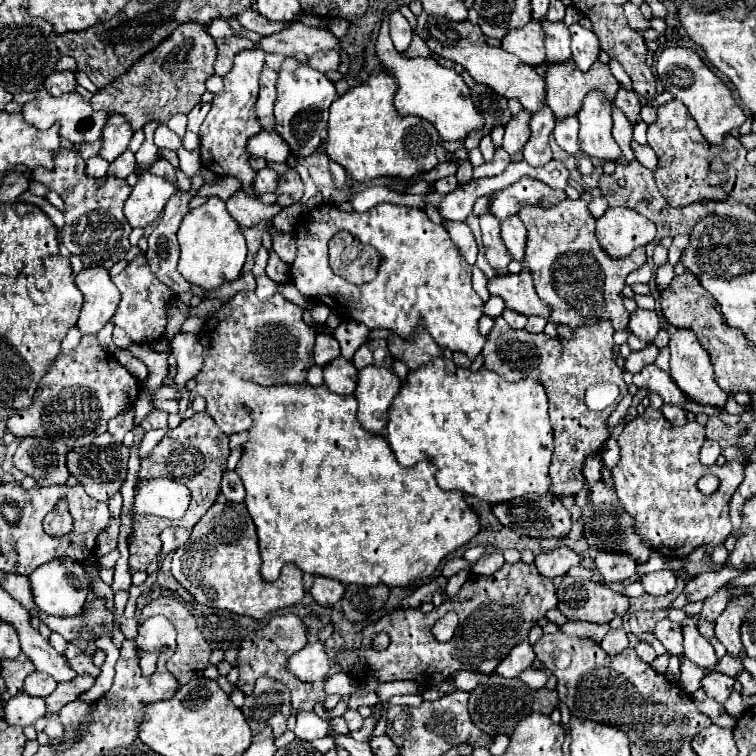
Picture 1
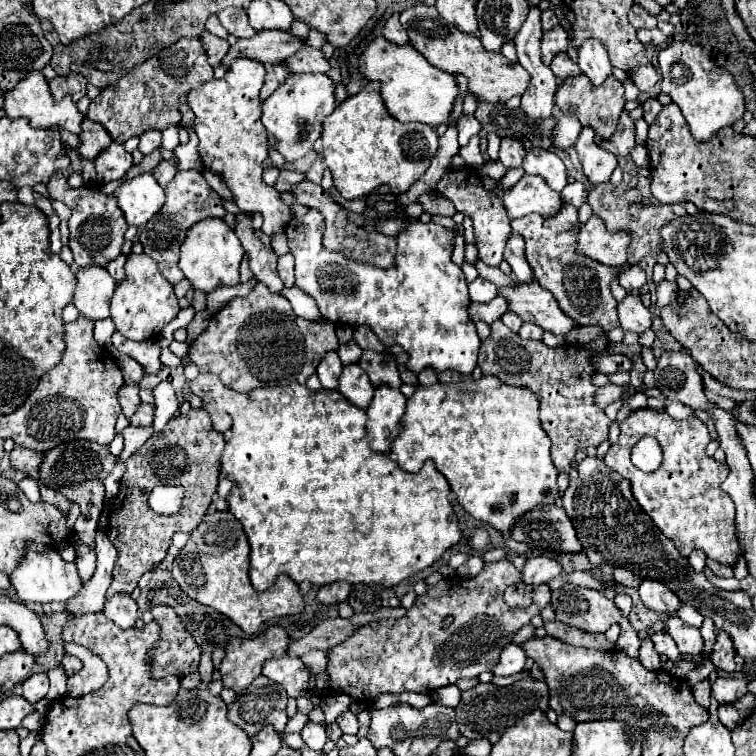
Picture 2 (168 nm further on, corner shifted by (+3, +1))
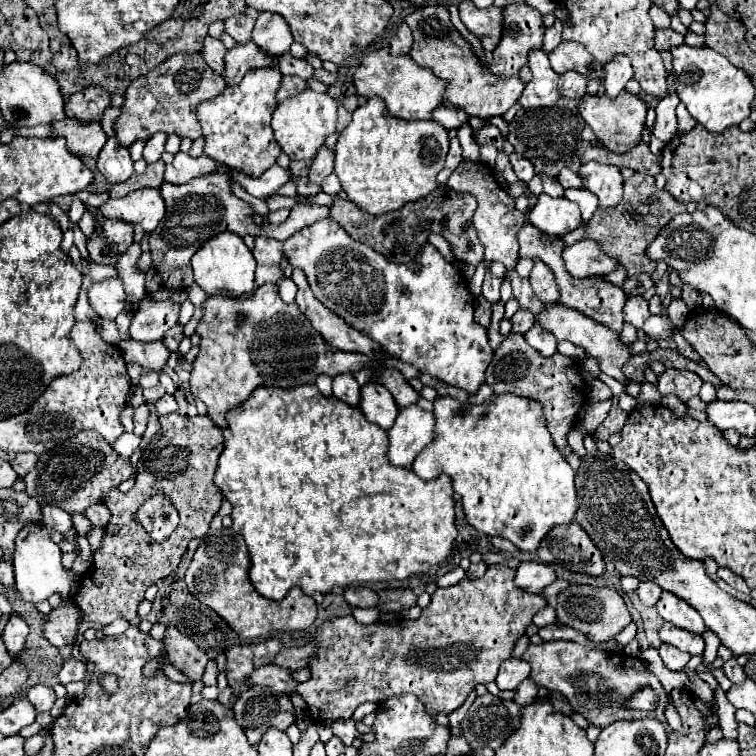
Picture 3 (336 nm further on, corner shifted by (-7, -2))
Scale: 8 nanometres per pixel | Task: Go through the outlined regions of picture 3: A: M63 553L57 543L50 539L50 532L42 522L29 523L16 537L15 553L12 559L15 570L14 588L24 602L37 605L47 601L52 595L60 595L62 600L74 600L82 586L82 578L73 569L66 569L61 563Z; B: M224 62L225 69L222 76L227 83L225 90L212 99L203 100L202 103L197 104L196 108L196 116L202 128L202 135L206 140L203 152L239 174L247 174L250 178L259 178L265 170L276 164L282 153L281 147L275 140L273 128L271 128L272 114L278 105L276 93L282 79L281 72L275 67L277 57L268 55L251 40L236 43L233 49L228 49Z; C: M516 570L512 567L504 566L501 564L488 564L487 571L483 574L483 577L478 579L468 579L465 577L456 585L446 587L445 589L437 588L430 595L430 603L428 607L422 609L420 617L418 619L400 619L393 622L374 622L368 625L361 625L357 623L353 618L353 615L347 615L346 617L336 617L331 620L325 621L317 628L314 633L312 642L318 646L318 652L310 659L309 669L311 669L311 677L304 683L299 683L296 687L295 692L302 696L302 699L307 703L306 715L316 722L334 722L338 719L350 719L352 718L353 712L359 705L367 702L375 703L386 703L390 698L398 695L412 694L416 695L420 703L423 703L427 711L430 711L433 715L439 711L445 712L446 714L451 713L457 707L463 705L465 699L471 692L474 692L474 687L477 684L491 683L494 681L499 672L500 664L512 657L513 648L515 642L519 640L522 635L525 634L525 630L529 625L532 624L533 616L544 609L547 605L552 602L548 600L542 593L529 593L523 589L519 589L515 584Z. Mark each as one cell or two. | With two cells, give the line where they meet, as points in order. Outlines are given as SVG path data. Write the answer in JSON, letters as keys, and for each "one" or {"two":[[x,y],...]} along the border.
{"A":"one","B":{"two":[[274,67],[269,65],[251,68],[238,82],[227,85]]},"C":"one"}

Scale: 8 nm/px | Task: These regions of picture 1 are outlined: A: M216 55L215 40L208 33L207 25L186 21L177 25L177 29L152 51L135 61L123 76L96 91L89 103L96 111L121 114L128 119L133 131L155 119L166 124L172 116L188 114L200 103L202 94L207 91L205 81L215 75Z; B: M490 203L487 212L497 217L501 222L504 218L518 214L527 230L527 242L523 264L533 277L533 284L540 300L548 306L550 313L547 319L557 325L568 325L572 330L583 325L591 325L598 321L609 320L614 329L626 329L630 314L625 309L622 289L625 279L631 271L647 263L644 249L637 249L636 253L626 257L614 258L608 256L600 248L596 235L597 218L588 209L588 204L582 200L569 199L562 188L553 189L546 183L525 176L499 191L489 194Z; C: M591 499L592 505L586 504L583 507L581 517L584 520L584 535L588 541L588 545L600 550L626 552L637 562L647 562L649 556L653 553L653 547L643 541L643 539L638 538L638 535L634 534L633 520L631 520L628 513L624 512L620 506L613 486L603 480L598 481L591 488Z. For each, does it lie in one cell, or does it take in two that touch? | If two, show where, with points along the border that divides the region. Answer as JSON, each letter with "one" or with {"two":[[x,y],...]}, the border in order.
{"A":"one","B":{"two":[[567,198],[547,207],[540,203],[525,204],[517,213]]},"C":"one"}

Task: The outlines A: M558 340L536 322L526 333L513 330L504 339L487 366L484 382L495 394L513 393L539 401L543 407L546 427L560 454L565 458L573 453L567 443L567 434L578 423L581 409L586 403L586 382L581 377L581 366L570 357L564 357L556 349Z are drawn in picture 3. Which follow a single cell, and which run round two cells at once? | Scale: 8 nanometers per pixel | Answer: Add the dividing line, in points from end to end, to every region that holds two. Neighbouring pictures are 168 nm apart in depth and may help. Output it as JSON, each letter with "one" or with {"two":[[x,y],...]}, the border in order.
{"A":{"two":[[524,334],[526,342],[543,355],[548,356],[557,352]]}}

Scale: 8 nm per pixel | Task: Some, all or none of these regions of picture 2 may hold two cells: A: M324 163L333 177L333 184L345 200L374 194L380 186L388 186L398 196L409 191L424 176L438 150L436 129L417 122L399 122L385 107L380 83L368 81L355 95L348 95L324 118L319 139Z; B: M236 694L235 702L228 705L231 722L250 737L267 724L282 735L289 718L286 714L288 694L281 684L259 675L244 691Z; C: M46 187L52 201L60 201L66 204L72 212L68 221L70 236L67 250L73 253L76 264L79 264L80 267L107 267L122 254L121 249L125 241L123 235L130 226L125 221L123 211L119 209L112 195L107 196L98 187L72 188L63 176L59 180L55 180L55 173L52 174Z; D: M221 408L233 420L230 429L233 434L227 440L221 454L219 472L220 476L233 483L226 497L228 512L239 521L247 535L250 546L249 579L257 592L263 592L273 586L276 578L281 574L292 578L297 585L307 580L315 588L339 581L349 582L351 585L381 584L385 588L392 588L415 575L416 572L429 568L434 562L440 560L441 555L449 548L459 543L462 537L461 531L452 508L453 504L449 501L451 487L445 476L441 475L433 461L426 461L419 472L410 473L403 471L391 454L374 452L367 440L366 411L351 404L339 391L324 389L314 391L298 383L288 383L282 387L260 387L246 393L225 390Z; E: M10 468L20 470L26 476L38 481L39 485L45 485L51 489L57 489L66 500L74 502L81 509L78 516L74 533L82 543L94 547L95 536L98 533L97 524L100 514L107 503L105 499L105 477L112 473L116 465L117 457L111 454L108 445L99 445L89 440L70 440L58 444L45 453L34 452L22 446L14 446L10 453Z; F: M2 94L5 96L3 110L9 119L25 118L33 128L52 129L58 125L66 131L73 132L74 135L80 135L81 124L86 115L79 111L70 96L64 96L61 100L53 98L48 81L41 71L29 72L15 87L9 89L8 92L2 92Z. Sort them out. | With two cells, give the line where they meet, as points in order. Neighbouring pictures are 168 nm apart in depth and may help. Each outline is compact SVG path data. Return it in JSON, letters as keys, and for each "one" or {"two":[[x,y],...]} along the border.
{"A":"one","B":"one","C":"one","D":"one","E":{"two":[[42,453],[40,466],[37,471],[38,480]]},"F":"one"}

